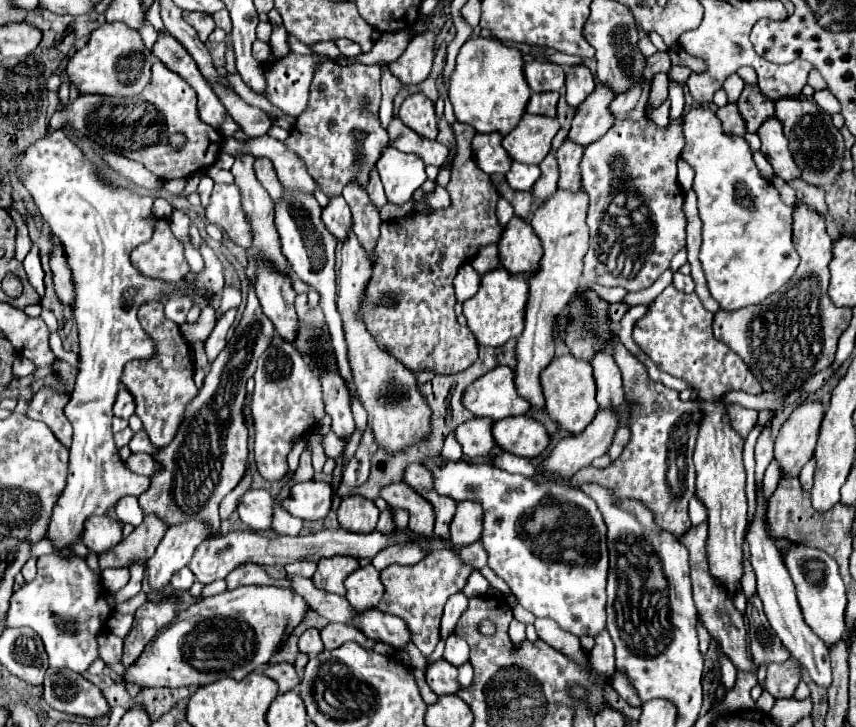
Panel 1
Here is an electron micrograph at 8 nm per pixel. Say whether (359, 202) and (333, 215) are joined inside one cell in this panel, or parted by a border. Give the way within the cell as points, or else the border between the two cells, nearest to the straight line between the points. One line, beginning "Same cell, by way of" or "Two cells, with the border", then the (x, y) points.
Two cells, with the border (342, 195), (351, 210), (353, 220), (353, 226), (351, 227), (351, 231)

